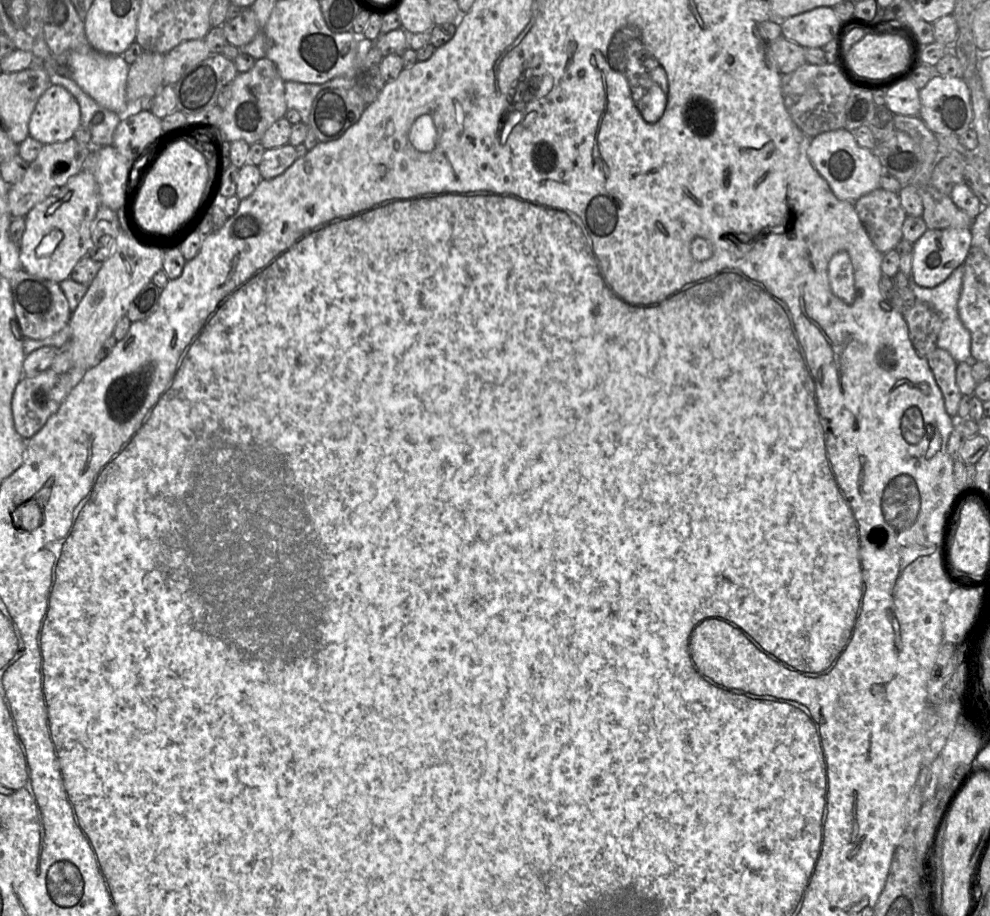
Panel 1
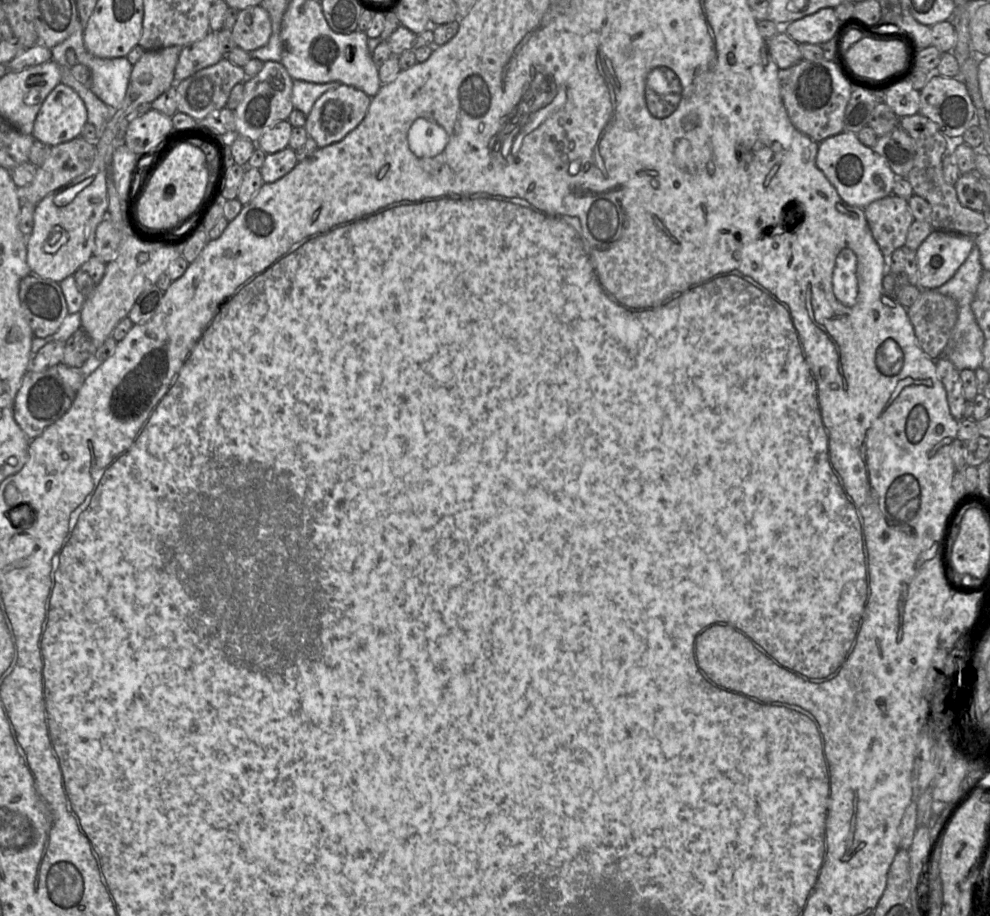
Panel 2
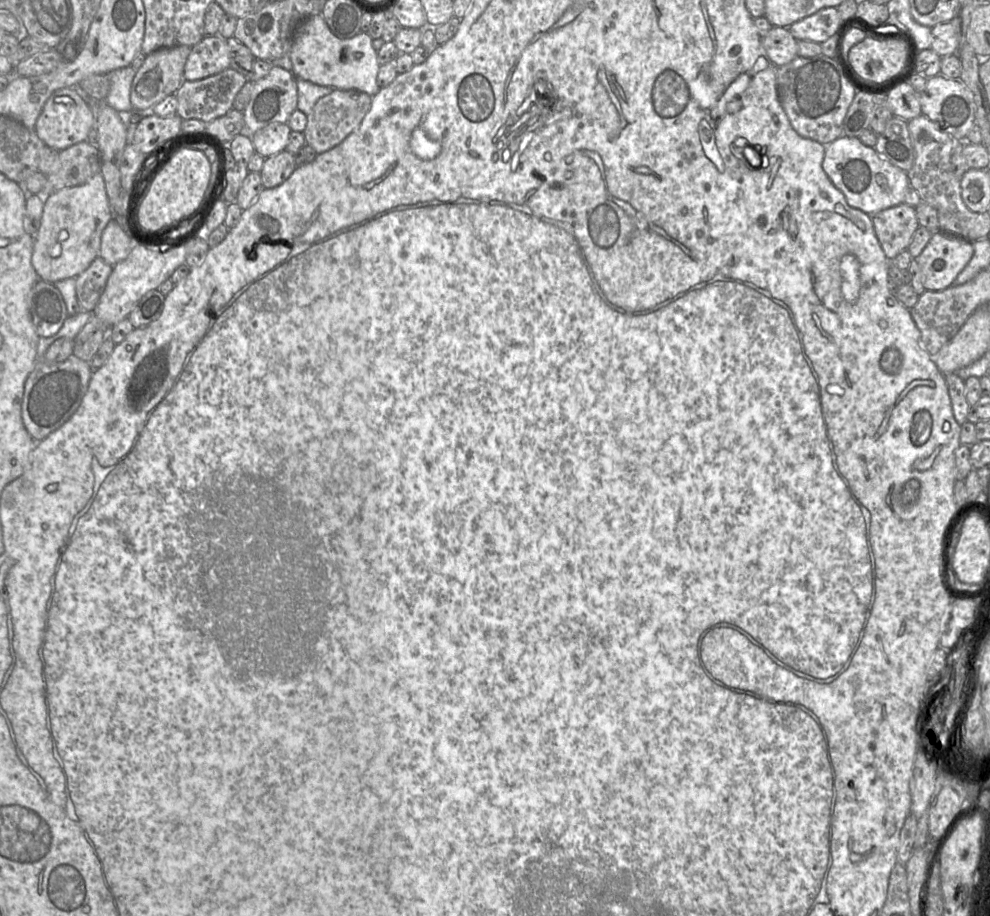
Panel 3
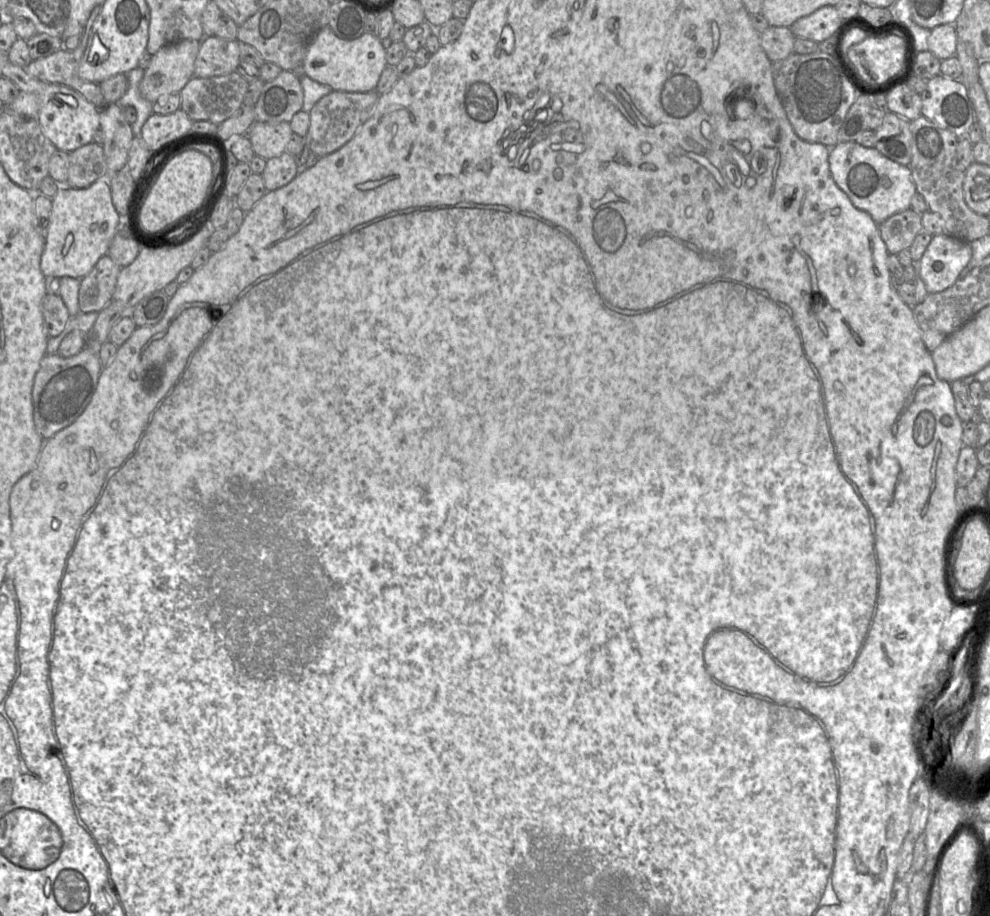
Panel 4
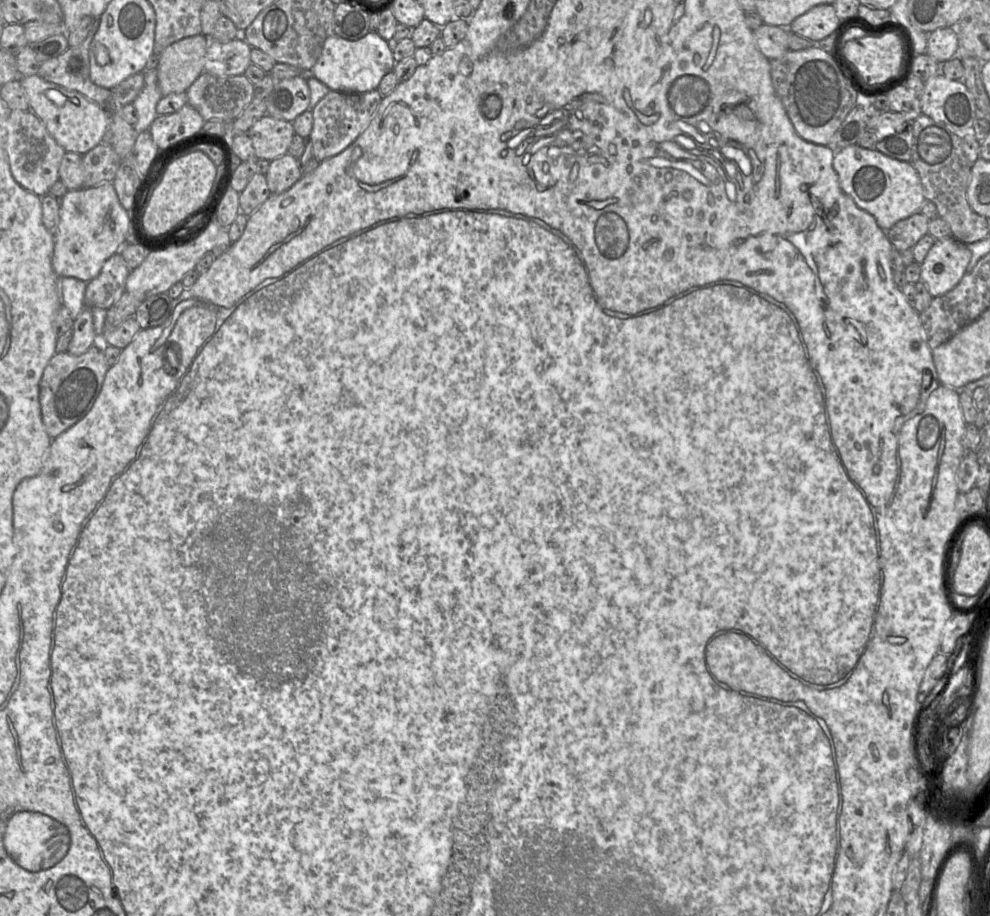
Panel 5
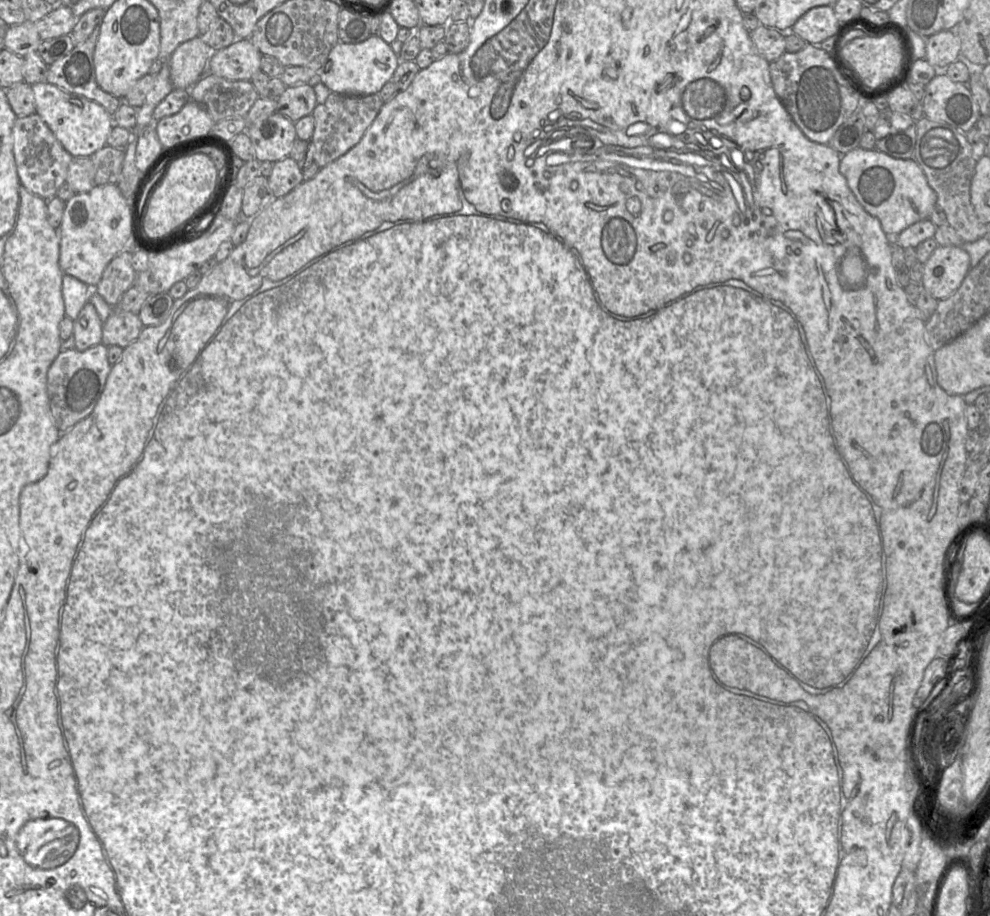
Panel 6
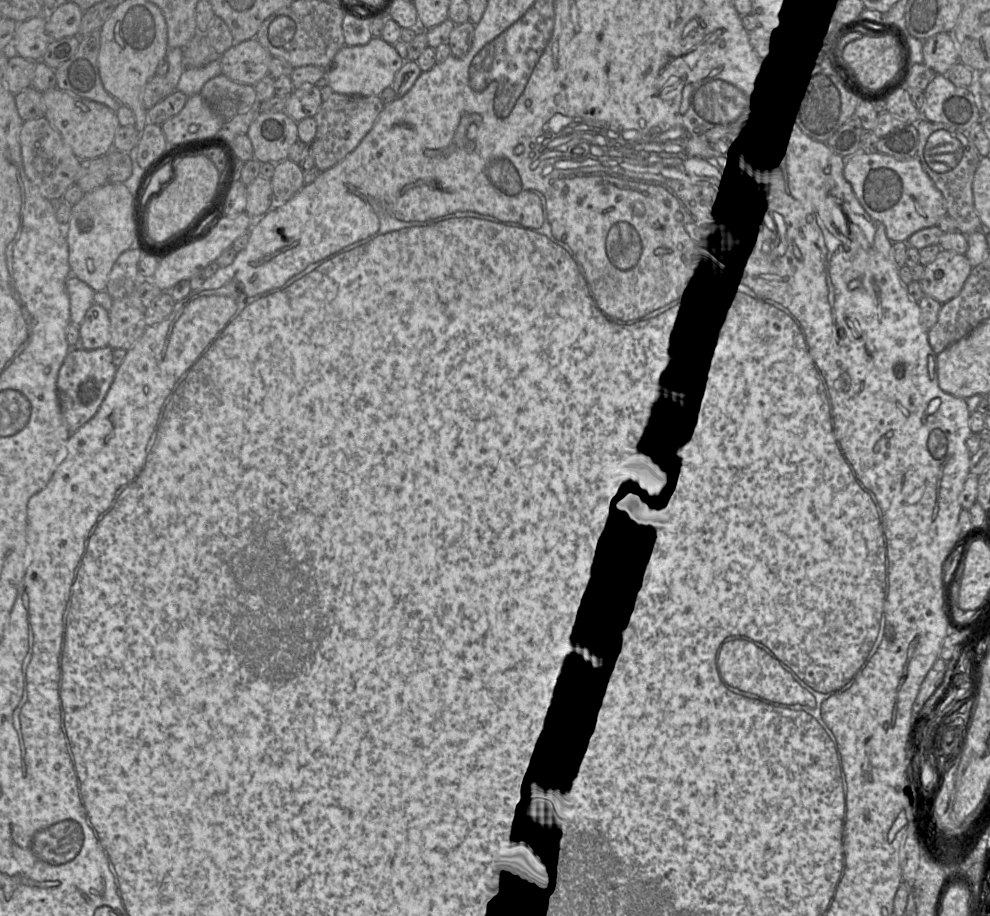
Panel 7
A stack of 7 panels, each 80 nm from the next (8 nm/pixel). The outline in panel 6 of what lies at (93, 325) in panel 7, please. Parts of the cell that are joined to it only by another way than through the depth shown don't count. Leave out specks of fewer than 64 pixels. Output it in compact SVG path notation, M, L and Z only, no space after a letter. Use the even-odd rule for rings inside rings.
M88 301L74 320L71 347L78 351L85 351L95 345L101 344L102 334L103 322L94 305Z

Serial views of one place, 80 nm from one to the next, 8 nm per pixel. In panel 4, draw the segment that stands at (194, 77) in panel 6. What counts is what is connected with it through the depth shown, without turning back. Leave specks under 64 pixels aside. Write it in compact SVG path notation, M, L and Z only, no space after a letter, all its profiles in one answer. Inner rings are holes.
M181 40L155 53L139 84L142 97L154 104L167 95L180 93L194 76L200 42Z

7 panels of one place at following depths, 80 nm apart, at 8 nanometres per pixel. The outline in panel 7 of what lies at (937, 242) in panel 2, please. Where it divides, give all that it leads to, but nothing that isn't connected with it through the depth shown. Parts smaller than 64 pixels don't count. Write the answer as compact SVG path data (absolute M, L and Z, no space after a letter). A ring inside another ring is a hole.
M941 250L937 257L925 266L920 285L924 295L943 304L959 294L972 266L966 255Z

